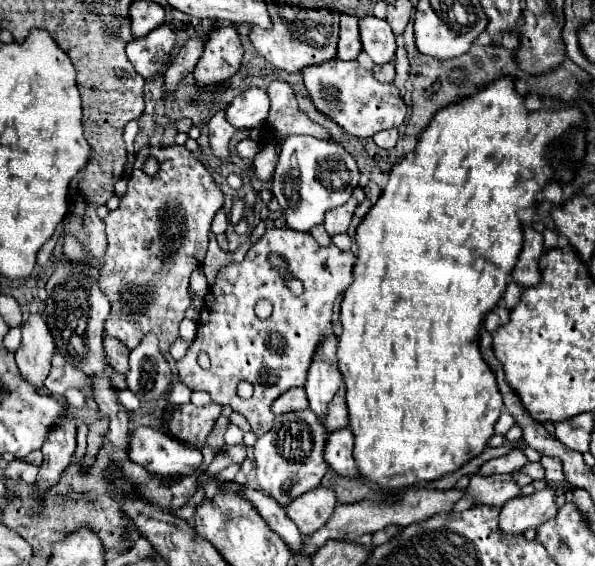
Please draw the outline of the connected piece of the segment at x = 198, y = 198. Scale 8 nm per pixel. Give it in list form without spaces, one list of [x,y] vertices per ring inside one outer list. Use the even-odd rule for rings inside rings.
[[[144,147],[136,151],[134,173],[128,181],[128,191],[120,199],[120,207],[116,211],[110,211],[106,217],[108,249],[106,263],[100,265],[98,283],[112,305],[108,321],[104,323],[108,335],[120,339],[126,347],[134,349],[146,333],[156,333],[162,353],[168,353],[170,345],[178,339],[178,323],[184,319],[184,313],[190,307],[188,277],[202,263],[202,255],[208,247],[210,223],[222,203],[224,195],[216,187],[212,175],[206,171],[202,161],[196,159],[186,147]],[[150,157],[158,159],[160,169],[156,175],[148,175],[142,169]]]

